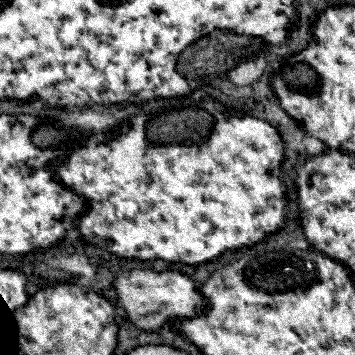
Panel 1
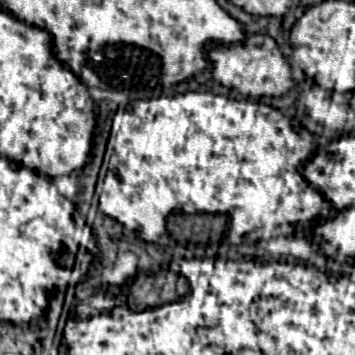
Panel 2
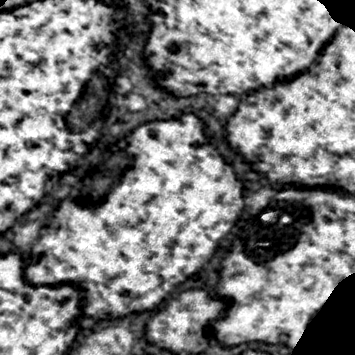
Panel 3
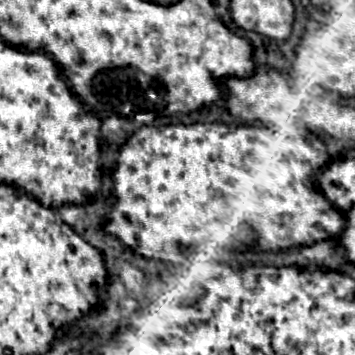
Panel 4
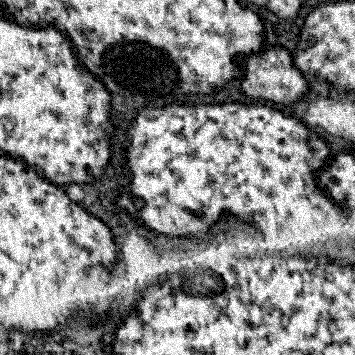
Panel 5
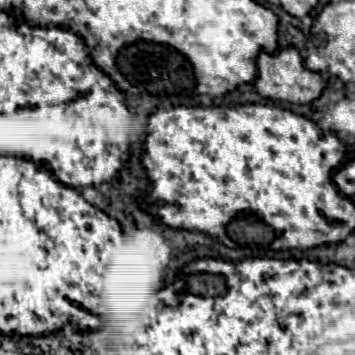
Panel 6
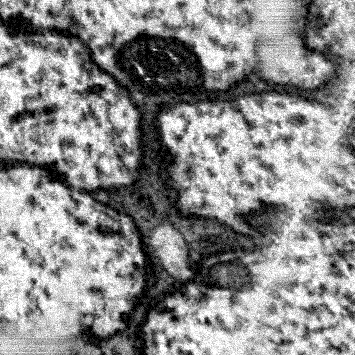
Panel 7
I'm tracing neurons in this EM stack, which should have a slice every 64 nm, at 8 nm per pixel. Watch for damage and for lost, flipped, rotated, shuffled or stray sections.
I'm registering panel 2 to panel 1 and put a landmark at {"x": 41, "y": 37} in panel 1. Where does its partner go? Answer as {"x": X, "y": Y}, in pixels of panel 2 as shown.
{"x": 309, "y": 340}

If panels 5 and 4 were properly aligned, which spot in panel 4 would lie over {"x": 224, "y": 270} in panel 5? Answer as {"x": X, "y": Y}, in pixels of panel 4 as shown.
{"x": 216, "y": 279}

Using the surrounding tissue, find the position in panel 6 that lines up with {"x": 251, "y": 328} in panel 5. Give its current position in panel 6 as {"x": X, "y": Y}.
{"x": 244, "y": 329}

